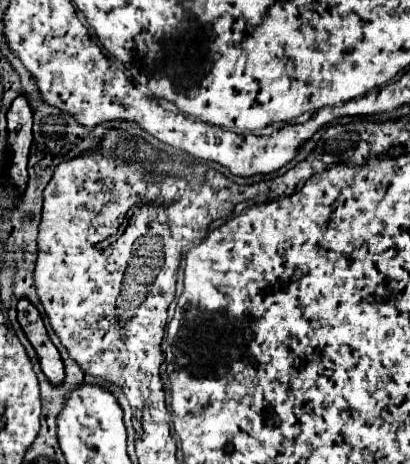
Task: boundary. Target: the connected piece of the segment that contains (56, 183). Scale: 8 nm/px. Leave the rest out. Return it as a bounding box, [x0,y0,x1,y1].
[34,129,252,413]

